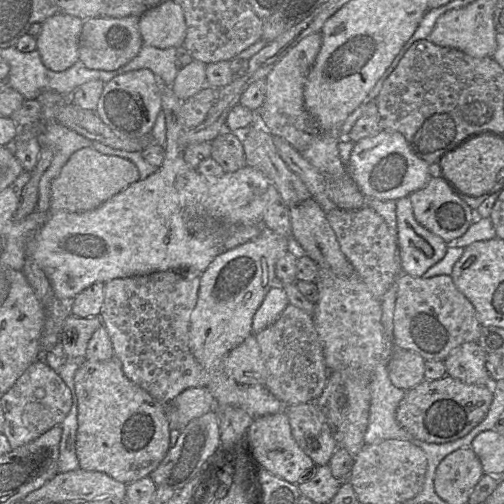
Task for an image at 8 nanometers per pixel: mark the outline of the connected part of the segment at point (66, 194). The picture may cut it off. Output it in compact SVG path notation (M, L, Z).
M93 147L82 148L70 156L58 177L52 182L49 211L92 210L139 179L139 170L132 161L102 154Z

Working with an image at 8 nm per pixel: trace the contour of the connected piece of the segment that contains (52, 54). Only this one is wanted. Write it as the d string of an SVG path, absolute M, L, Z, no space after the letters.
M57 13L46 19L36 38L43 64L54 72L63 72L79 61L79 41L84 21Z

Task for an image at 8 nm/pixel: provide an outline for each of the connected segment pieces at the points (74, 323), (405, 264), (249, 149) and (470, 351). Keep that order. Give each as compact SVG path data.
M70 314L61 331L62 355L69 358L85 358L88 342L102 324L99 315L78 317Z
M409 197L396 200L397 244L402 272L422 277L447 252L447 243L415 219Z
M257 120L245 131L241 132L241 134L247 165L255 167L264 173L276 187L282 199L289 207L312 197L305 183L288 167L277 150L273 142L273 135L263 128Z
M468 342L453 352L443 361L446 374L454 379L478 386L490 383L485 367L486 353L477 342Z

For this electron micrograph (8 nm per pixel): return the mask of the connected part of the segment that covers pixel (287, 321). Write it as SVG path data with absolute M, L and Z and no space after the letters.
M288 303L274 323L254 335L267 368L264 386L284 406L316 402L324 391L329 371L313 315Z

